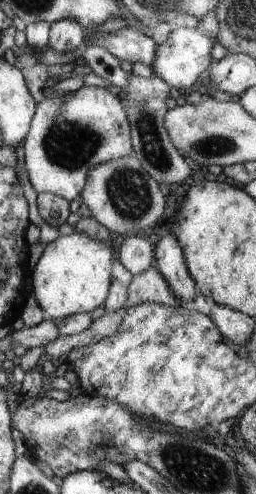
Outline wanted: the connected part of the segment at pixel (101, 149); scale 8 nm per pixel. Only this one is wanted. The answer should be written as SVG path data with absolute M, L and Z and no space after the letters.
M81 87L67 96L45 99L36 104L29 132L24 138L24 167L36 192L51 193L71 202L81 194L90 168L98 164L134 154L128 116L116 89Z

